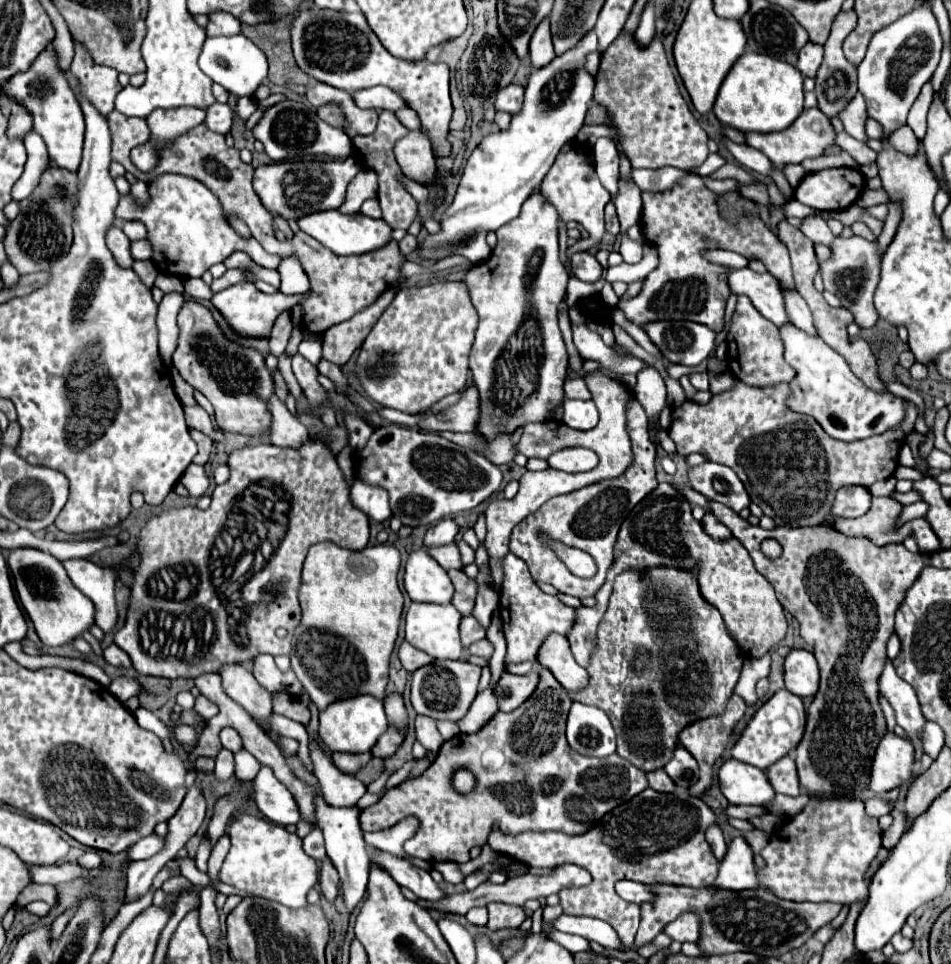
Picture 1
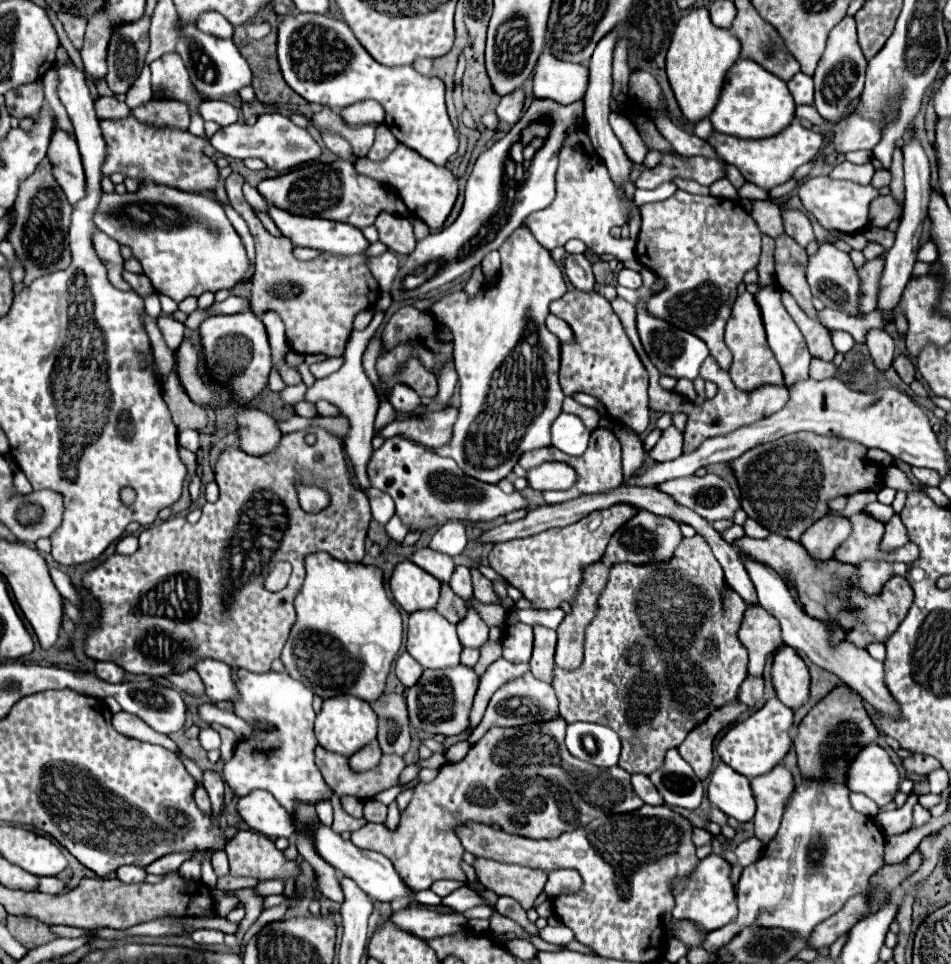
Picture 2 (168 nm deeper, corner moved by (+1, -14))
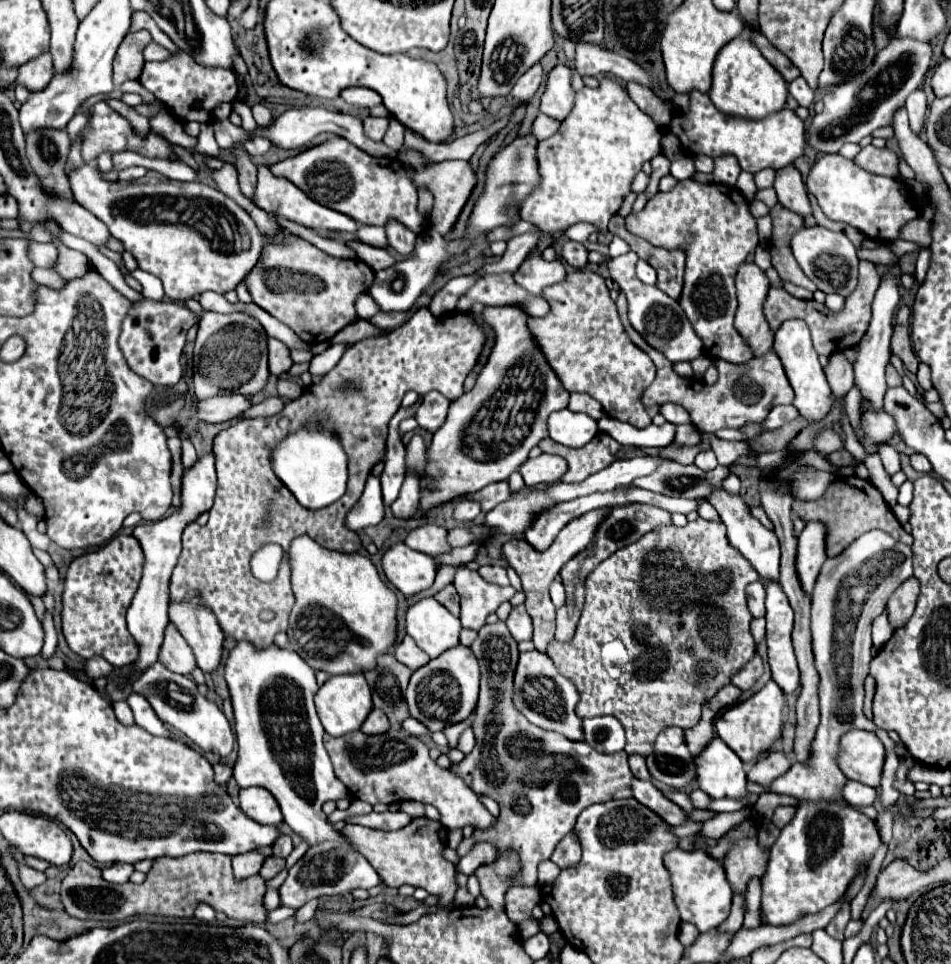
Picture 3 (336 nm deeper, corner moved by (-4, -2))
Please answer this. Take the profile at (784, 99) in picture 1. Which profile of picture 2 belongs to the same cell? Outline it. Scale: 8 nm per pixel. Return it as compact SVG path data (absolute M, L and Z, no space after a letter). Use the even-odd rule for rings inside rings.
M738 59L726 75L724 91L714 107L710 121L714 131L740 139L766 139L784 131L796 117L796 103L786 87L786 81L772 75L754 61Z

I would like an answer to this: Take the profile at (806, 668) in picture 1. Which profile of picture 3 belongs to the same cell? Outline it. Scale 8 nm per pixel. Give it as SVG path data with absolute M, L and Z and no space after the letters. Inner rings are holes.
M765 583L765 607L767 607L767 633L765 633L765 643L767 643L767 663L771 667L771 675L773 681L785 691L785 693L793 693L795 689L799 689L799 667L797 667L797 659L795 659L795 651L791 645L791 629L793 629L793 609L787 601L787 595L781 587L781 583Z

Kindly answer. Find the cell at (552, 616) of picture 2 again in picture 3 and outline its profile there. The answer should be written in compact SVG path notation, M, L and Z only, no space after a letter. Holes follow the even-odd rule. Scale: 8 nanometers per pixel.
M553 581L551 583L551 589L549 589L549 595L551 595L551 601L555 607L561 607L565 603L565 587L561 581Z

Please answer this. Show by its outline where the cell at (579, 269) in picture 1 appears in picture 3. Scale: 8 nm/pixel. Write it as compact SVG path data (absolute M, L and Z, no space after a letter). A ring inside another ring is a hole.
M565 241L561 247L561 257L575 269L587 267L587 255L589 255L589 251L577 241Z

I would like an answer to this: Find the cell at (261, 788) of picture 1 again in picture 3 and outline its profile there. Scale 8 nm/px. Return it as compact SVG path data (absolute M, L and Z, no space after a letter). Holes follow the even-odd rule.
M263 787L240 789L239 807L247 817L257 821L257 823L277 825L283 821L283 815L277 801Z

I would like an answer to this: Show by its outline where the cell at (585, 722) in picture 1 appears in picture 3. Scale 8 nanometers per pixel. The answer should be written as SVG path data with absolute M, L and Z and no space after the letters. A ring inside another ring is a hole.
M615 717L583 719L585 743L599 753L617 753L625 747L625 731Z

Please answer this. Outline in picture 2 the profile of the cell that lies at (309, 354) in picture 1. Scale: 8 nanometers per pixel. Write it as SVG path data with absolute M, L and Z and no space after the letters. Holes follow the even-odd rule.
M374 309L374 317L370 321L370 327L364 329L364 331L352 331L352 335L346 344L344 352L344 367L338 371L338 373L332 373L330 377L326 379L318 379L308 391L306 391L306 401L310 403L316 403L318 399L324 399L332 405L336 405L340 409L342 415L346 415L350 419L350 435L348 439L344 441L346 445L346 453L350 457L350 463L354 467L354 473L356 473L356 479L358 479L358 485L360 489L368 489L370 483L368 483L368 477L366 477L366 463L372 455L372 437L374 437L374 419L376 419L376 411L378 411L378 397L376 397L376 391L372 387L372 383L368 381L364 369L362 369L362 353L368 345L368 341L372 339L372 335L376 333L376 329L380 327L384 319L384 311L380 309Z

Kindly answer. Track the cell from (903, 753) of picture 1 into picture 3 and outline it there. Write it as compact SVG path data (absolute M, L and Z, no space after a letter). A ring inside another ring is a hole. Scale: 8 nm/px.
M853 729L841 737L837 765L847 779L869 787L879 787L881 769L885 761L885 747L871 731Z

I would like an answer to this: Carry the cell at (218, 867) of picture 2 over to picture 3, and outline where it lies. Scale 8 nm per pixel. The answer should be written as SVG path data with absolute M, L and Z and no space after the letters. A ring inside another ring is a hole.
M261 853L235 855L233 857L233 871L235 871L237 879L247 879L247 877L259 873L265 859L267 859L267 855L261 855Z

